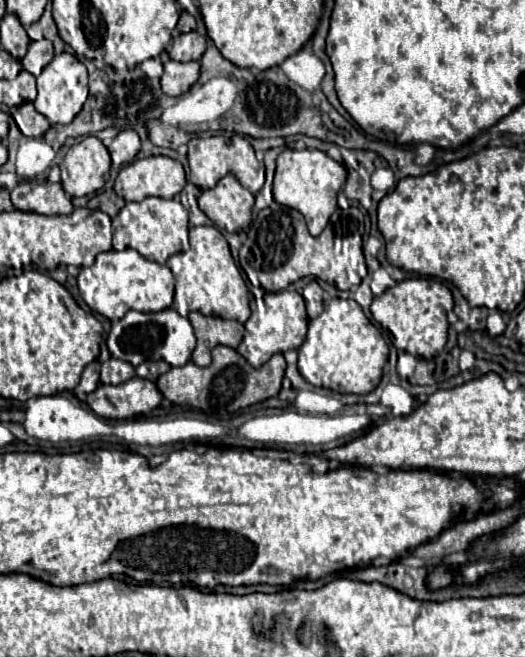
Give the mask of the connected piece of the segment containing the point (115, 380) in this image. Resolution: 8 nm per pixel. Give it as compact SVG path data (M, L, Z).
M110 360L102 366L100 380L102 384L120 384L134 376L134 368L122 360Z

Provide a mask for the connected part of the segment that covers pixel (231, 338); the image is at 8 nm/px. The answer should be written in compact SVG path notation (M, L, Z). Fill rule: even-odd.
M190 312L188 320L196 332L196 348L192 352L192 362L198 366L210 364L210 352L214 346L224 344L236 348L245 334L245 327L236 320L224 320L218 316L204 316L200 312Z

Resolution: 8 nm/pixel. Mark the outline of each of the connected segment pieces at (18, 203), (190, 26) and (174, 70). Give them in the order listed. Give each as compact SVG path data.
M20 182L10 196L14 208L26 212L70 214L74 210L58 182Z
M182 10L176 28L180 33L194 31L196 29L196 20L192 15L188 14L186 10Z
M168 60L168 62L164 62L162 90L168 96L180 96L198 80L198 76L200 76L200 64L198 62Z

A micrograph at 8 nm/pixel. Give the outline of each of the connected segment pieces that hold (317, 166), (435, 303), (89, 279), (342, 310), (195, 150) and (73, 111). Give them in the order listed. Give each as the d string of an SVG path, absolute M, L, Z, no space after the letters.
M295 145L291 149L295 150L286 148L286 150L278 156L278 166L276 166L276 174L274 174L273 180L274 200L276 200L278 204L282 204L282 206L288 206L288 208L298 210L298 212L306 218L310 234L312 234L312 236L318 236L318 234L324 230L324 226L328 225L330 216L332 216L338 208L337 196L338 192L340 192L340 188L342 188L342 184L344 184L344 180L346 180L346 168L344 168L342 164L334 162L334 160L332 160L330 156L326 156L324 152L309 149L306 145L304 148L306 150L298 150L295 148Z
M408 278L388 288L372 300L370 312L374 320L392 334L392 344L399 351L413 356L434 358L442 352L448 332L448 310L454 308L452 292L436 278Z
M126 248L122 252L118 250L108 250L96 256L96 262L90 268L82 268L78 274L78 288L82 300L90 306L90 310L106 316L108 320L122 318L128 310L138 310L138 312L160 312L162 308L170 308L174 300L174 276L166 266L160 266L152 260L146 260L140 252Z
M332 298L324 302L324 312L310 320L304 344L298 350L298 370L312 386L324 386L340 394L368 394L380 378L388 360L388 344L380 330L364 316L354 300Z
M232 134L232 136L210 136L210 138L192 138L188 142L188 162L190 162L190 172L192 172L192 182L202 188L214 188L218 184L218 180L222 176L226 176L228 172L232 172L238 182L250 190L254 196L262 190L264 186L264 172L262 172L262 164L256 160L254 156L254 148L250 146L250 142L240 136L240 134Z
M58 54L52 62L42 70L36 78L38 82L38 98L34 100L34 108L44 114L52 124L68 124L82 110L88 98L88 74L84 64L72 54Z

